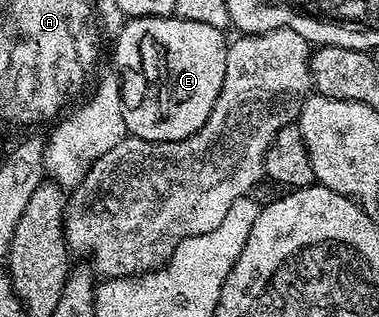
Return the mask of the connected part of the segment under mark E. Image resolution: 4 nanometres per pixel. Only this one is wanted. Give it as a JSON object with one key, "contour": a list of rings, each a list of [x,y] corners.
{"contour":[[[175,16],[128,18],[115,35],[116,66],[128,134],[147,142],[177,142],[206,124],[226,76],[225,31]]]}

